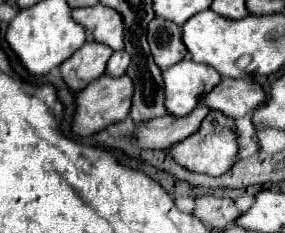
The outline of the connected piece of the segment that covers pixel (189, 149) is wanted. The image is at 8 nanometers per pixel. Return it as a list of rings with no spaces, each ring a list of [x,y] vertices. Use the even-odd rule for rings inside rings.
[[[208,112],[208,116],[202,120],[200,128],[188,136],[186,140],[174,144],[166,152],[176,164],[190,172],[198,174],[208,174],[208,176],[220,176],[226,170],[230,170],[236,154],[238,154],[238,142],[236,142],[236,130],[234,130],[234,120],[228,116],[222,116],[220,112]]]

